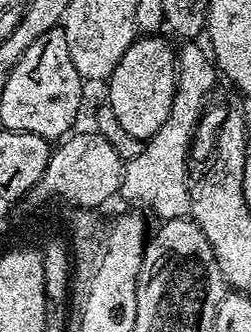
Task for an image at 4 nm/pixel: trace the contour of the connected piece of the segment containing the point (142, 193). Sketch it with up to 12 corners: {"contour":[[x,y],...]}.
{"contour":[[177,51],[168,120],[125,163],[121,197],[159,219],[190,213],[188,151],[220,74]]}

